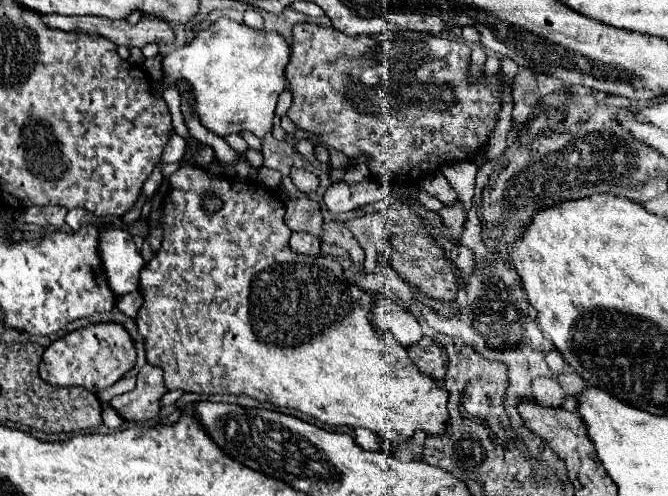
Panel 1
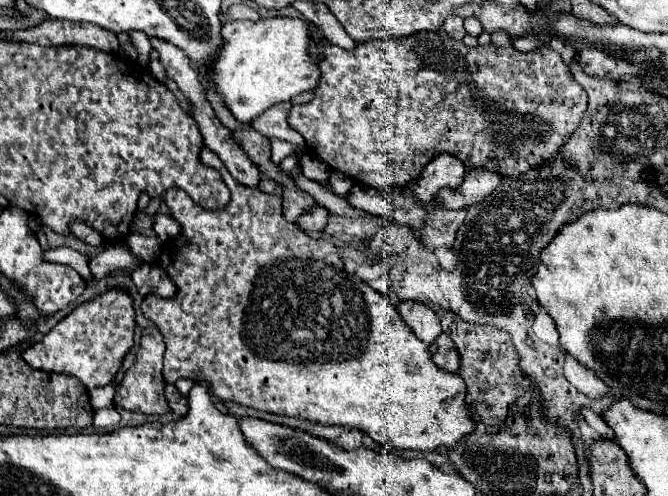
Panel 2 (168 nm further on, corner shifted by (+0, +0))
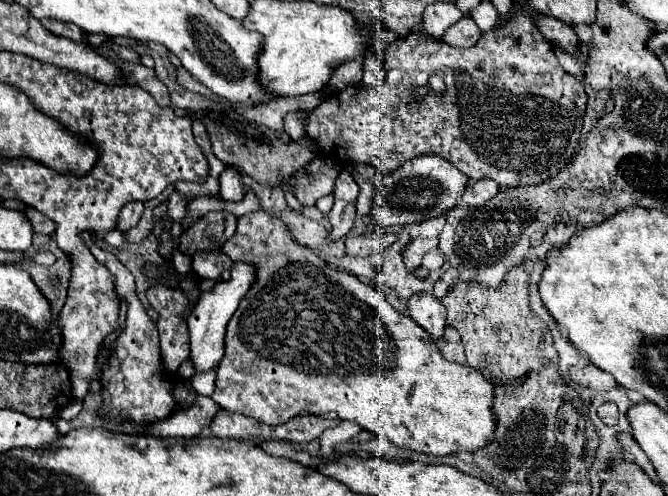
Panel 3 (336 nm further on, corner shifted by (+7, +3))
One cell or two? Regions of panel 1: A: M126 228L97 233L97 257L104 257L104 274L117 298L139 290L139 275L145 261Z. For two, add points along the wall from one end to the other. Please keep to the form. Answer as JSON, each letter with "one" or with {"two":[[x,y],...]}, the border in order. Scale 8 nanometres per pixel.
{"A":"one"}

